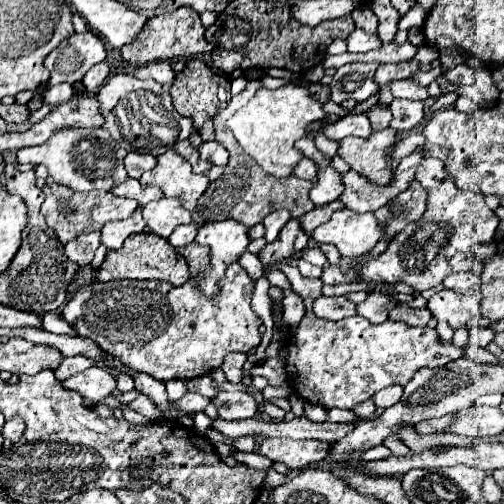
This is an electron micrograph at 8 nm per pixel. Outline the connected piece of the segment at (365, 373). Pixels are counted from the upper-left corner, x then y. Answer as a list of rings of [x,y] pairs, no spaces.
[[[299,270],[289,277],[293,292],[303,298],[307,312],[287,346],[285,370],[293,388],[299,388],[297,394],[311,404],[351,410],[389,384],[405,386],[421,368],[439,368],[465,354],[463,348],[453,346],[453,342],[439,340],[435,328],[429,326],[413,328],[405,322],[393,320],[371,324],[363,316],[351,316],[337,322],[319,320],[315,318],[312,307],[322,295],[321,279],[303,278]]]

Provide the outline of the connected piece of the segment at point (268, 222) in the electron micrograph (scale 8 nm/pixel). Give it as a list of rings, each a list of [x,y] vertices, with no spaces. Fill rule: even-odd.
[[[275,210],[275,212],[271,212],[265,220],[263,220],[263,224],[265,224],[265,240],[267,242],[273,242],[277,236],[279,236],[279,232],[281,232],[281,228],[289,222],[289,218],[291,218],[291,214],[287,212],[287,210]]]

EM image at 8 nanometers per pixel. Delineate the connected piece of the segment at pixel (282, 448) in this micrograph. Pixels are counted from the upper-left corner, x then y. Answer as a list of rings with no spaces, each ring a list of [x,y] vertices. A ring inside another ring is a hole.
[[[265,438],[259,446],[259,454],[269,456],[273,462],[281,462],[293,470],[303,470],[309,464],[321,462],[329,444],[321,440],[291,440],[291,438]]]

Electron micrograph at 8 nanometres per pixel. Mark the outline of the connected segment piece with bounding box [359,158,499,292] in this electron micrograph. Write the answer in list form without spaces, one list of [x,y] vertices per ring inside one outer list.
[[[423,158],[415,178],[427,190],[425,214],[415,222],[409,222],[379,258],[359,266],[359,276],[365,282],[405,282],[417,292],[429,290],[439,286],[447,274],[471,270],[475,258],[471,246],[475,242],[491,242],[495,236],[499,224],[495,212],[487,206],[481,194],[459,190],[447,176],[443,162],[437,158]]]

